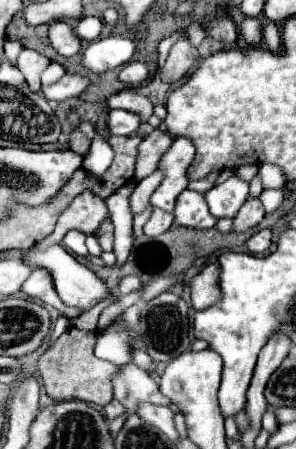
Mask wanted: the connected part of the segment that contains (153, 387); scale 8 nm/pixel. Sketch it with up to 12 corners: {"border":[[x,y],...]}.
{"border":[[133,361],[113,377],[113,397],[133,413],[139,401],[169,405]]}

